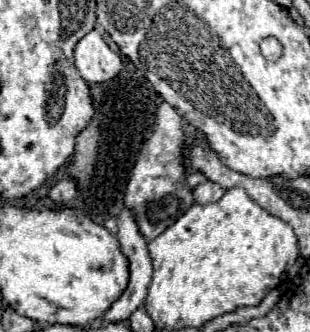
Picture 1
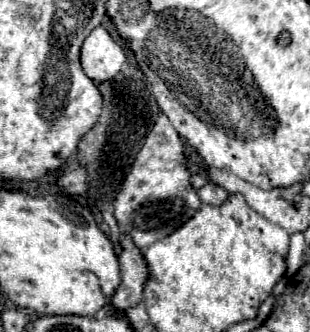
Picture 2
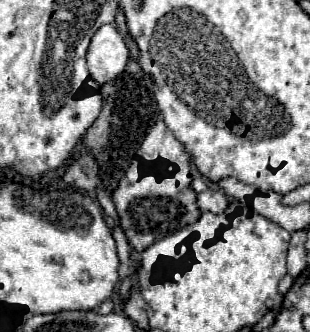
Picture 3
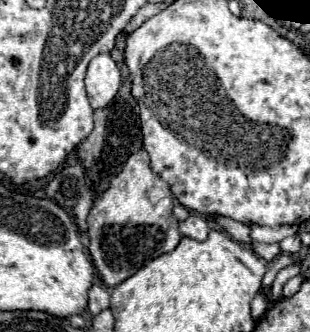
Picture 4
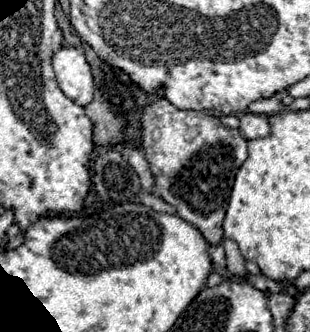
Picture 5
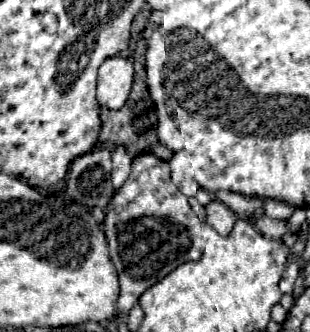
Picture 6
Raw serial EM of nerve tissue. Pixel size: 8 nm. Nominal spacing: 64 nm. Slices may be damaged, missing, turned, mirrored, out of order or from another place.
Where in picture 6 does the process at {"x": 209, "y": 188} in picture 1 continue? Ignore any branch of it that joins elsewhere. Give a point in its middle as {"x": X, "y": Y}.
{"x": 220, "y": 217}

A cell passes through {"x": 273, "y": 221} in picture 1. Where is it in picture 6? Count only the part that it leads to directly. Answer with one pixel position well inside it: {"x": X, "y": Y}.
{"x": 199, "y": 323}

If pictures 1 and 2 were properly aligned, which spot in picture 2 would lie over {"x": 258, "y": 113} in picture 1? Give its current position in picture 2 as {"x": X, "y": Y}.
{"x": 254, "y": 109}

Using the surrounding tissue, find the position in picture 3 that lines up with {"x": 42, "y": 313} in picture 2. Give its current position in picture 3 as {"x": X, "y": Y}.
{"x": 40, "y": 314}

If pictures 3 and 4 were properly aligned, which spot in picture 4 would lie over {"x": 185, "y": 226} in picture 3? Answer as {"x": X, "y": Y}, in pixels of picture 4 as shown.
{"x": 162, "y": 251}

